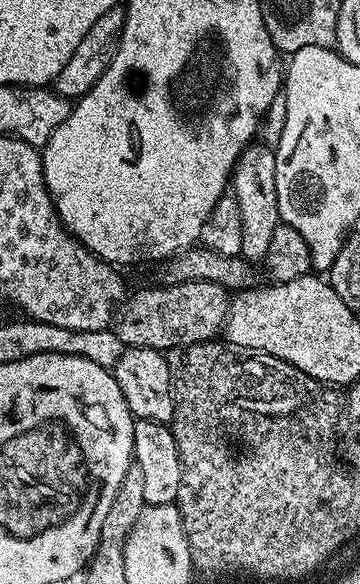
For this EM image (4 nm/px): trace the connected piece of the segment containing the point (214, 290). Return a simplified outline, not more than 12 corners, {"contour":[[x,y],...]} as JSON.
{"contour":[[210,281],[143,289],[111,326],[122,346],[212,341],[230,290]]}

